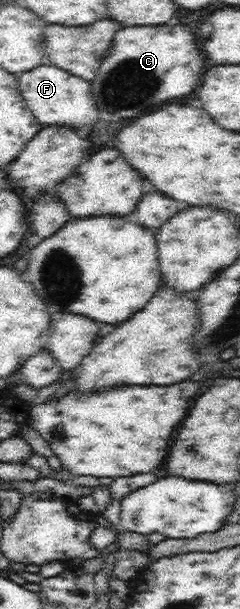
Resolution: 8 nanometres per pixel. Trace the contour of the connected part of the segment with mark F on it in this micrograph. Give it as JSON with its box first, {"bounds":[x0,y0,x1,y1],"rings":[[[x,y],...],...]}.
{"bounds":[16,65,97,130],"rings":[[[38,65],[34,69],[16,74],[16,79],[26,105],[32,109],[42,126],[69,123],[90,130],[97,121],[96,101],[90,93],[90,83],[86,79],[80,79],[54,65]]]}

